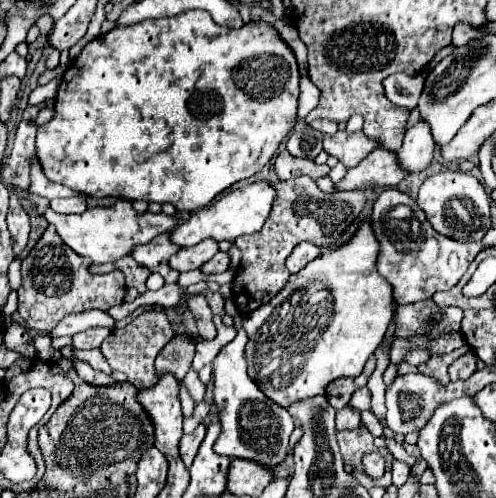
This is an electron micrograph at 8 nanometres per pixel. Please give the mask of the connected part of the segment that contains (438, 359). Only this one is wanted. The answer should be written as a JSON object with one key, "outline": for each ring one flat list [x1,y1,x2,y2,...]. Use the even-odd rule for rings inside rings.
{"outline":[[465,344,463,348,451,352,451,354,445,354,442,356,432,355,431,358,427,361,427,364,421,364,418,367,420,373,435,378,437,382,441,382,441,386,449,384,449,374,447,374,447,368,449,364,457,358,457,356,463,356,469,352,469,346]]}

